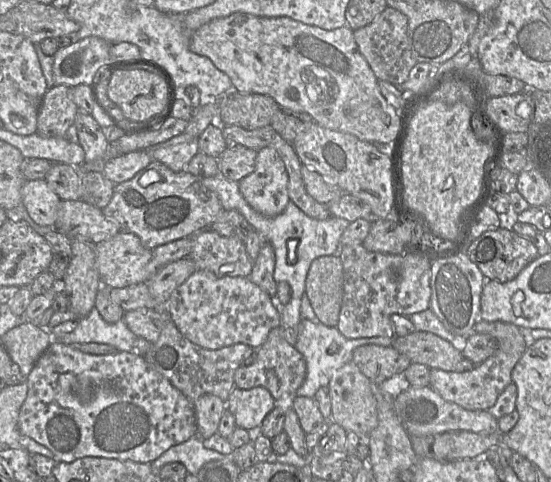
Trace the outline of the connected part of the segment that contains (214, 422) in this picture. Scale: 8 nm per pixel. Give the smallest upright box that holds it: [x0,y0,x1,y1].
[194,394,226,440]

